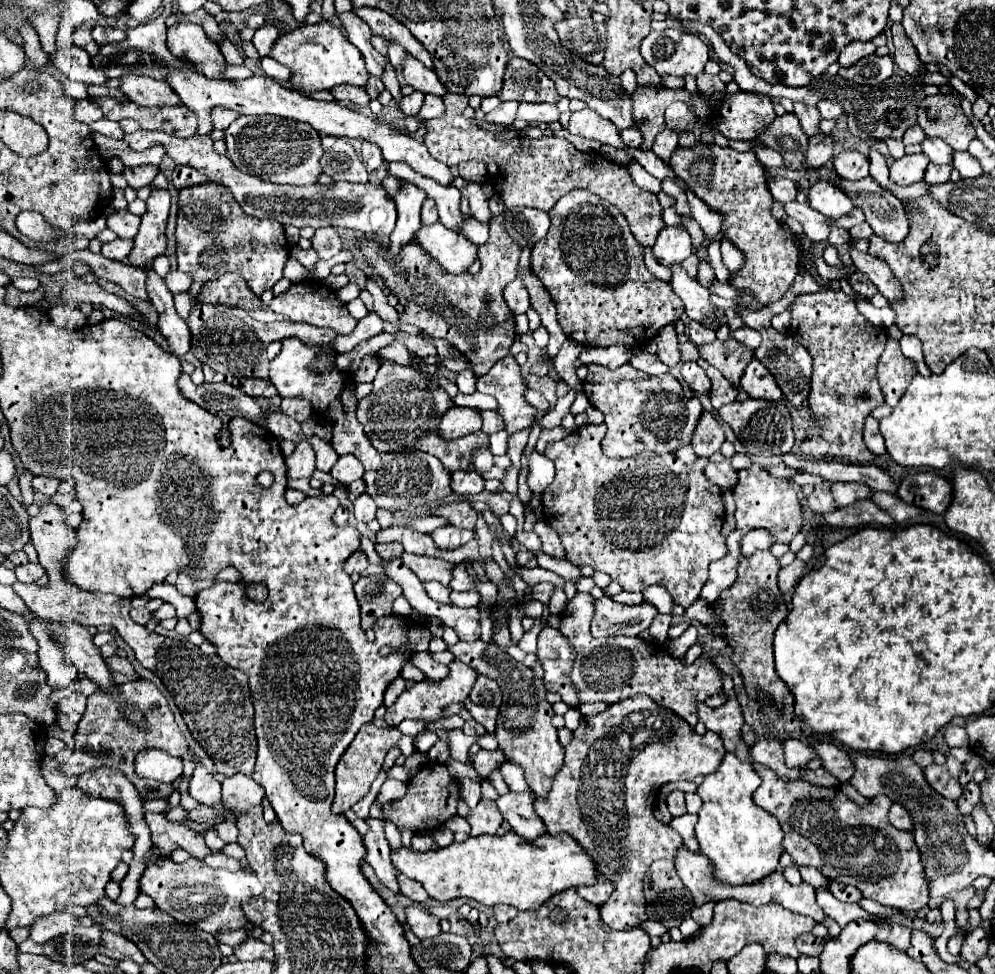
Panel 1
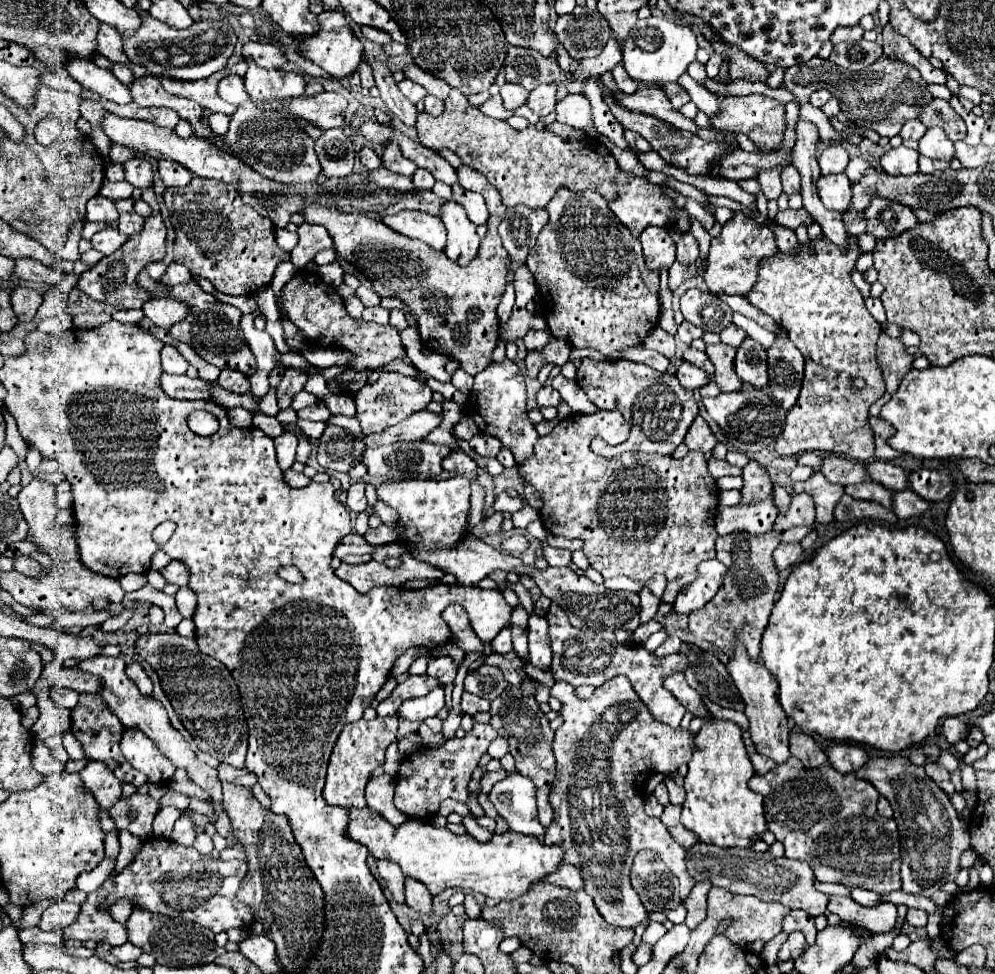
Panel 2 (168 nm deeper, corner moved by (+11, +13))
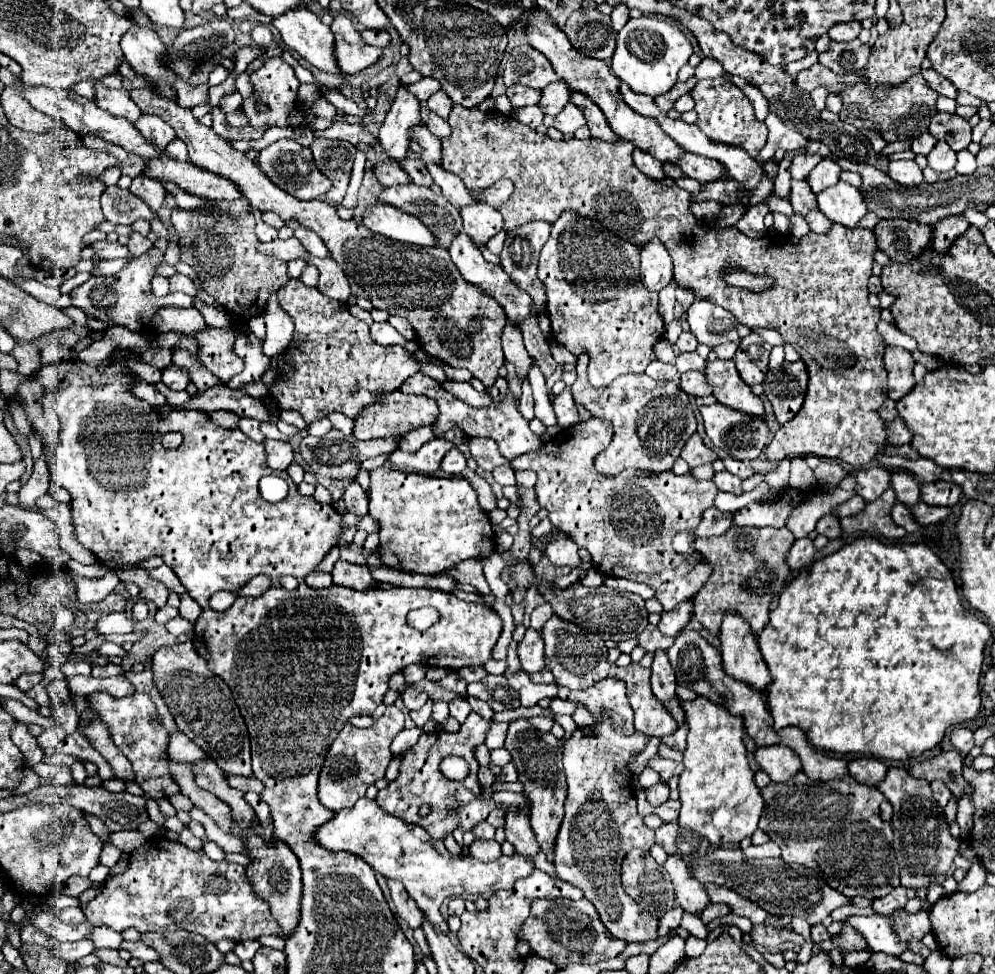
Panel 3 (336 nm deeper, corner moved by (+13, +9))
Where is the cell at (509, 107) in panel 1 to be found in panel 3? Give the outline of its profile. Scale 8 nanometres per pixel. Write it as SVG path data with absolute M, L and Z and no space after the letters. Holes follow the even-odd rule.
M522 85L508 87L506 95L512 103L512 109L520 109L520 107L526 107L526 105L536 105L538 99L540 99L538 89L530 89L530 87L522 87Z

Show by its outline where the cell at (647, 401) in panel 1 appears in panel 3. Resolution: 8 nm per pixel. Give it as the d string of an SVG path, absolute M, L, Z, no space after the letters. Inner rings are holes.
M580 355L576 365L578 379L572 385L574 401L584 405L594 417L608 419L614 425L612 443L594 459L596 471L616 475L624 469L640 469L646 473L672 469L686 439L696 431L696 417L688 395L674 381L654 381L644 373L618 377L608 387L596 389L590 385L586 369L588 357Z

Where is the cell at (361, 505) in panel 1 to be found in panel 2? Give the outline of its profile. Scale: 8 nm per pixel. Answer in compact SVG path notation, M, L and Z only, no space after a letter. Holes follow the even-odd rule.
M354 483L348 489L348 507L354 513L362 513L366 509L366 497L364 497L364 483Z

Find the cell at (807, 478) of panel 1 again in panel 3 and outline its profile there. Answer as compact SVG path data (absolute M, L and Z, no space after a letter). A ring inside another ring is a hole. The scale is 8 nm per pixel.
M876 465L870 469L856 469L856 471L848 471L850 477L856 479L856 493L864 499L864 501L874 501L878 499L890 485L890 471Z

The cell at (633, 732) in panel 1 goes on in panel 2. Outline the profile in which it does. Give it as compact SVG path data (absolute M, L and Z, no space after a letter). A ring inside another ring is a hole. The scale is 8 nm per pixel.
M616 675L596 687L588 701L580 701L572 685L560 681L550 687L550 693L564 705L564 725L554 739L558 767L550 797L554 821L546 831L544 843L558 843L564 851L562 863L580 869L584 891L592 895L600 915L610 925L634 929L648 923L648 911L630 885L632 859L640 849L652 849L660 857L668 857L668 867L684 881L684 897L690 895L696 883L686 871L686 851L670 837L660 819L644 813L642 801L642 787L648 775L674 773L690 761L694 735L688 729L672 729L652 719L624 675Z

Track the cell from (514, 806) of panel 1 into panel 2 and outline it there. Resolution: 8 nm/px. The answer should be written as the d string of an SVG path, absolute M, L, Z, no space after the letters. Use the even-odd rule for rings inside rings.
M506 753L500 759L500 763L506 771L510 771L510 775L492 787L488 795L492 805L504 817L510 831L520 833L520 835L532 835L542 841L544 829L540 827L540 821L536 815L534 783L516 771L514 757L510 753Z

